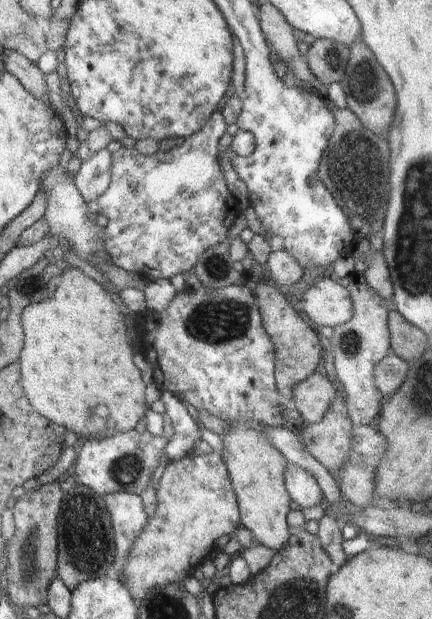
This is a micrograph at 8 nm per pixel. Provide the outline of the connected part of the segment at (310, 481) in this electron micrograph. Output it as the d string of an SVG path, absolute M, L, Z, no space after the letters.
M288 462L284 466L284 486L289 499L294 500L303 509L326 503L314 476Z

